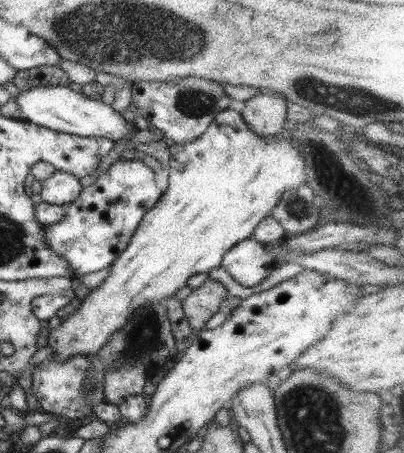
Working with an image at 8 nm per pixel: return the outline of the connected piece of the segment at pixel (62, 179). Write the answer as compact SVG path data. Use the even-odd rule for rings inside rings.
M55 170L41 183L40 198L49 205L64 206L81 193L81 185L74 175Z

